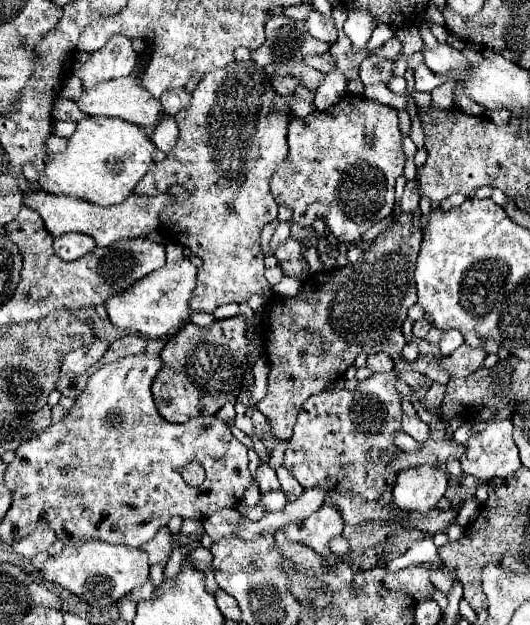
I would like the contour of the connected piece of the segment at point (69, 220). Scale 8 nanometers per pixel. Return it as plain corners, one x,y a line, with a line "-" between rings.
42,190
24,194
24,204
34,208
42,216
46,230
54,238
66,232
82,232
82,234
92,236
98,246
110,246
112,242
118,242
124,238
148,236
150,232
154,232
160,226
162,204
168,206
170,200
172,200
170,194
160,194
160,196
132,194
122,204
116,204
116,206
94,206
92,202
82,202
78,198
70,198
64,194
48,194

